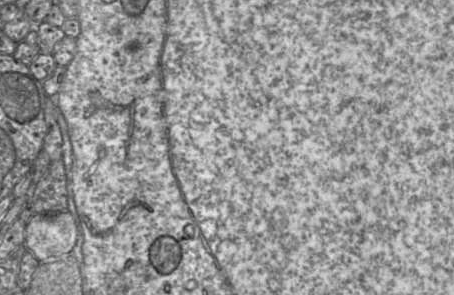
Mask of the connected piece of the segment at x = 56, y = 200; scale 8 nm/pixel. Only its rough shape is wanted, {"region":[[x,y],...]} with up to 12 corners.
{"region":[[53,160],[32,188],[35,215],[68,211],[67,172]]}

